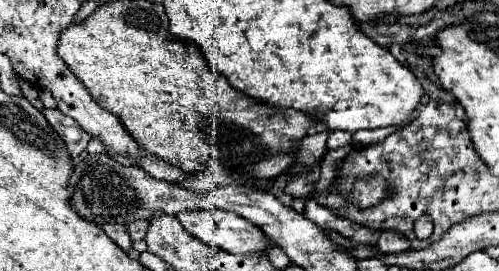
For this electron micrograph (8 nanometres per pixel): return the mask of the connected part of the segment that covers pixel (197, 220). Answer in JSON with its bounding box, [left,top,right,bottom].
[176,209,268,255]

